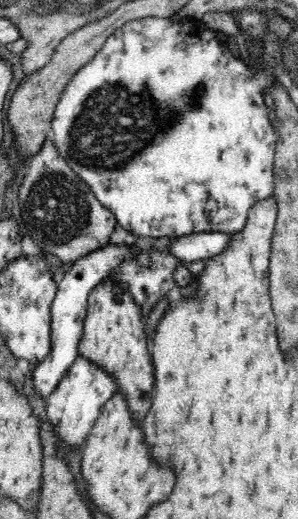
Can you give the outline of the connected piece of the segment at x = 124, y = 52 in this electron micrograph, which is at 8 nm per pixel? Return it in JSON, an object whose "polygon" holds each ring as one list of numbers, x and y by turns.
{"polygon":[[145,17,138,20,132,20,126,22,126,25,123,25,121,28,118,28,112,35,105,41,105,44,101,47,100,51,94,55,94,57,83,65,73,76,72,79,66,85,64,91,62,92,62,97,58,101,58,105,55,107,55,113,51,121,51,138,58,149,58,153,62,153,62,157,66,157,66,163,70,166,70,169,74,170,74,173,78,174,78,177,81,177,87,184,90,186,90,190,94,192,94,195,98,198,98,201,102,206,109,209,114,217,117,219,117,223,120,224,126,231,129,231,132,235,137,235,138,237,161,237,168,236,170,238,177,236,187,236,198,233,236,233,241,232,244,229,244,224,247,222,250,208,253,207,257,201,266,199,267,196,272,195,274,191,274,161,275,161,275,147,279,141,278,134,272,126,270,119,268,118,269,109,264,102,264,97,262,92,271,93,271,81,270,77,267,76,266,72,260,68,251,68,250,66,254,61,251,61,245,52,242,51,244,57,242,60,234,57,232,52,228,48,223,47,223,42,218,40,218,37,215,35,215,30,208,30,208,27,198,27,198,33,196,32,196,25,192,27,192,23,177,23,170,18,162,17]]}

